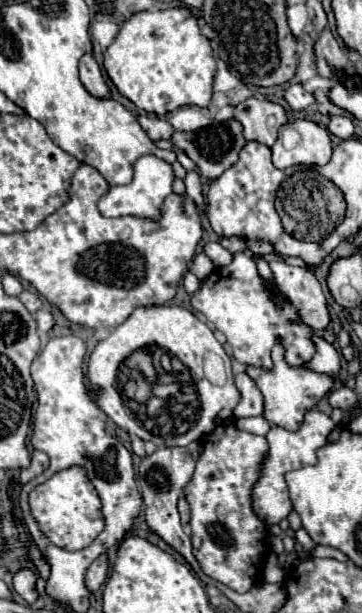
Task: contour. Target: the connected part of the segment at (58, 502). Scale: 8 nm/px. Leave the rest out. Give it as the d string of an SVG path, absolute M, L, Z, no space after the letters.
M71 466L55 472L47 482L39 484L29 494L29 506L41 532L55 546L65 550L87 548L95 540L95 536L99 536L105 528L105 520L101 514L101 500L83 466Z

